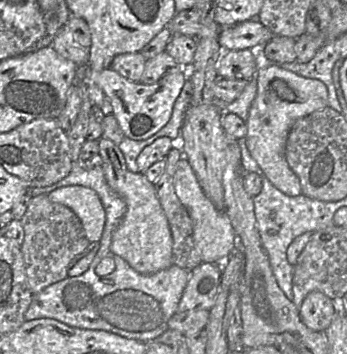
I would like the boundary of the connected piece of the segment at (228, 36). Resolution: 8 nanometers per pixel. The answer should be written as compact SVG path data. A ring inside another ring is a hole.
M257 19L222 27L219 43L223 50L260 49L274 34Z

